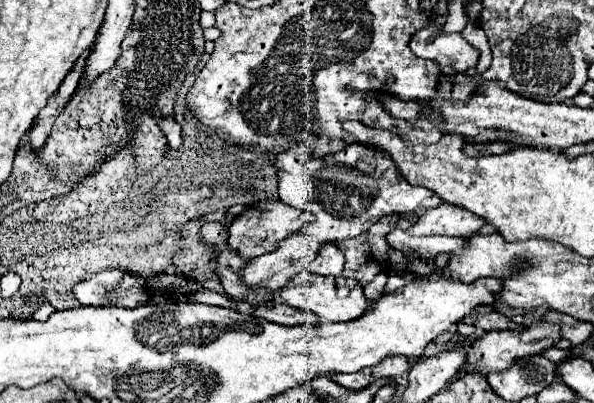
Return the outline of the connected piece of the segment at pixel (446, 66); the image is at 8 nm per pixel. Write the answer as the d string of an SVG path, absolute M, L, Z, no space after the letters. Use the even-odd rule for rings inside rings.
M428 25L410 39L414 55L434 59L440 63L444 73L458 73L478 63L480 51L474 49L460 33L444 33L442 25Z

